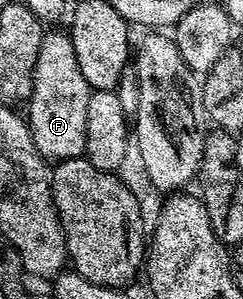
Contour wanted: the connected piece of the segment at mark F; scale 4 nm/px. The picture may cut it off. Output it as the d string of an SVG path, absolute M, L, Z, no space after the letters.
M45 31L42 46L38 46L38 62L34 62L34 86L32 97L26 101L26 119L32 132L32 141L38 155L48 162L61 160L78 160L85 155L86 146L86 106L90 103L90 94L94 91L82 78L82 70L78 70L78 54L74 54L74 42L67 31Z

